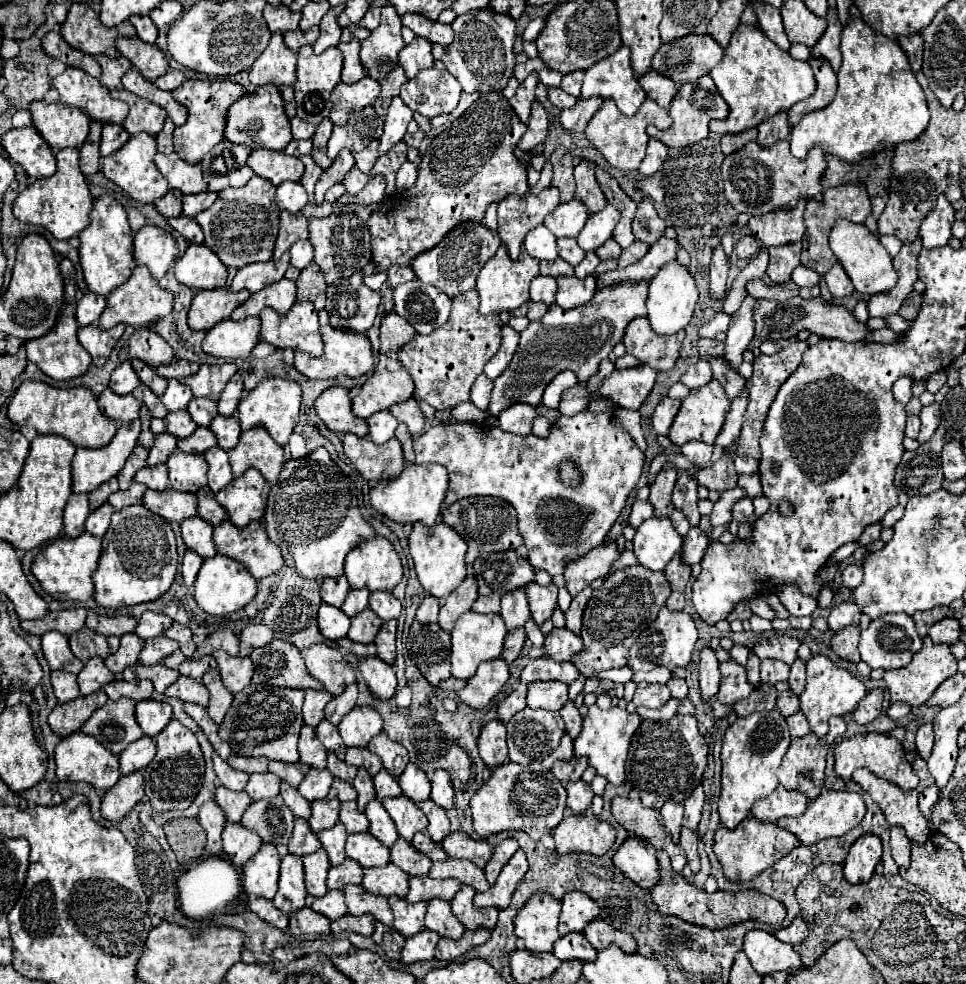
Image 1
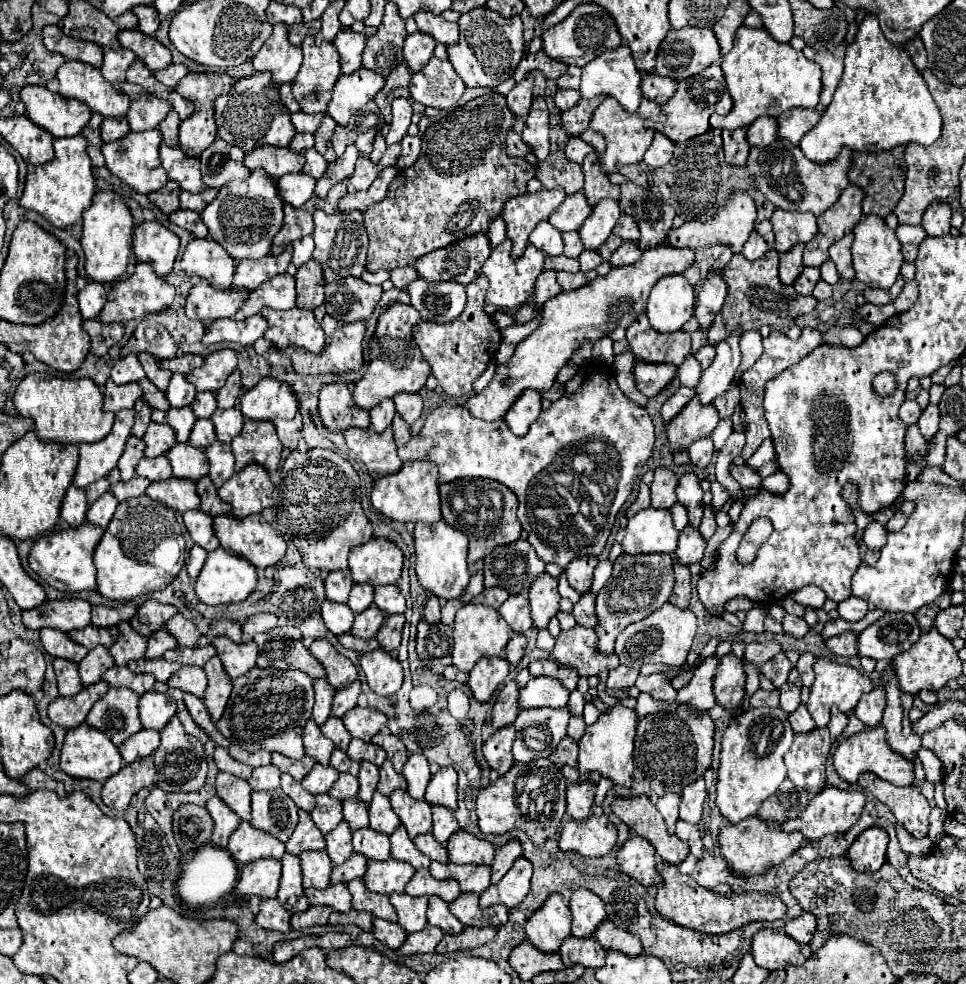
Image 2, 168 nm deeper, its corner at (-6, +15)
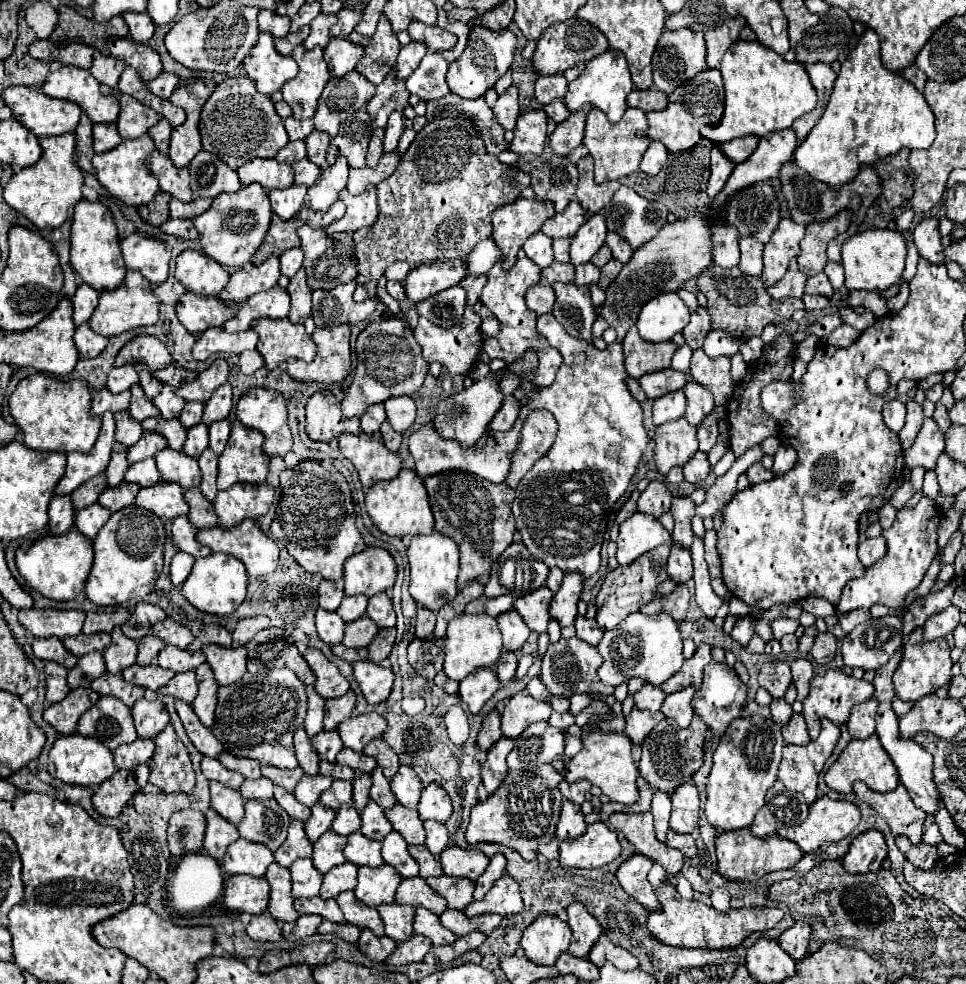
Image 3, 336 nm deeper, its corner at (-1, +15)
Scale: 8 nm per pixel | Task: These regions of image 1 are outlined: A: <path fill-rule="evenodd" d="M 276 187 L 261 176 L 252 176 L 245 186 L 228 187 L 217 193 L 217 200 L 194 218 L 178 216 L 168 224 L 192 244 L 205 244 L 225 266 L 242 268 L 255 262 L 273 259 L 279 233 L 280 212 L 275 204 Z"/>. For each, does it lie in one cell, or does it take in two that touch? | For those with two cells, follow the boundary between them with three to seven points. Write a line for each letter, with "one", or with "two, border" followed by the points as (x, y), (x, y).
A: two, border (194, 218), (202, 230), (205, 243)

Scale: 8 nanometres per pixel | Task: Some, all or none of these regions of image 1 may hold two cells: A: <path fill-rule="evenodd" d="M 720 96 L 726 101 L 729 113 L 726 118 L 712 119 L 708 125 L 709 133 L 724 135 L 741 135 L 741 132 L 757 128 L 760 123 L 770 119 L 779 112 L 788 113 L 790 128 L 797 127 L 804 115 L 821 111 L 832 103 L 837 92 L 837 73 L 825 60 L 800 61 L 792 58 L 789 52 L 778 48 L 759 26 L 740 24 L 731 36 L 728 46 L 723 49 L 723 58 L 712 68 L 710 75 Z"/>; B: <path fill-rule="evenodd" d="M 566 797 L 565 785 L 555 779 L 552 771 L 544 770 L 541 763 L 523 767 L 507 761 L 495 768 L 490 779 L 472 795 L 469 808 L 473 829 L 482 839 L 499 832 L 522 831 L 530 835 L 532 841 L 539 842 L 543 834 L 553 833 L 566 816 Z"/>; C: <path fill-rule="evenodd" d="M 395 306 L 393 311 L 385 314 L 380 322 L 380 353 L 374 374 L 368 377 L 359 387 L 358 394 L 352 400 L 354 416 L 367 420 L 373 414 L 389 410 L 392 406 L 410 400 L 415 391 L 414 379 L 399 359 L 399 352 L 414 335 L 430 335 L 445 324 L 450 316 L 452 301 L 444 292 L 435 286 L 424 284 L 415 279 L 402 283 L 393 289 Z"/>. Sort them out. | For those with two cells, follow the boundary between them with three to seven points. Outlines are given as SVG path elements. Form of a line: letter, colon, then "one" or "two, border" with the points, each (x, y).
A: two, border (809, 61), (808, 63), (816, 83), (816, 90), (808, 98), (798, 101), (788, 112)
B: one
C: two, border (393, 311), (403, 317), (417, 332)

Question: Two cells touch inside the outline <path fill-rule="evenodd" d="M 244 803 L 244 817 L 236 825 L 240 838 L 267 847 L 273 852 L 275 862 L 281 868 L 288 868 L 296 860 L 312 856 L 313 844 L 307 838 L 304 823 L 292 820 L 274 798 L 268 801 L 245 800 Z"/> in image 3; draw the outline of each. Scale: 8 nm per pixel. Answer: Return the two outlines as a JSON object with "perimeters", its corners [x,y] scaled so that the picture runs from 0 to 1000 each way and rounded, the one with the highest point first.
{"perimeters":[[[[254,813],[252,832],[245,837],[248,852],[273,859],[282,866],[294,857],[301,831],[284,814]]],[[[301,833],[298,849],[287,865],[283,866],[285,876],[291,882],[298,882],[306,874],[321,872],[324,867],[324,858],[316,847],[313,834]]]]}

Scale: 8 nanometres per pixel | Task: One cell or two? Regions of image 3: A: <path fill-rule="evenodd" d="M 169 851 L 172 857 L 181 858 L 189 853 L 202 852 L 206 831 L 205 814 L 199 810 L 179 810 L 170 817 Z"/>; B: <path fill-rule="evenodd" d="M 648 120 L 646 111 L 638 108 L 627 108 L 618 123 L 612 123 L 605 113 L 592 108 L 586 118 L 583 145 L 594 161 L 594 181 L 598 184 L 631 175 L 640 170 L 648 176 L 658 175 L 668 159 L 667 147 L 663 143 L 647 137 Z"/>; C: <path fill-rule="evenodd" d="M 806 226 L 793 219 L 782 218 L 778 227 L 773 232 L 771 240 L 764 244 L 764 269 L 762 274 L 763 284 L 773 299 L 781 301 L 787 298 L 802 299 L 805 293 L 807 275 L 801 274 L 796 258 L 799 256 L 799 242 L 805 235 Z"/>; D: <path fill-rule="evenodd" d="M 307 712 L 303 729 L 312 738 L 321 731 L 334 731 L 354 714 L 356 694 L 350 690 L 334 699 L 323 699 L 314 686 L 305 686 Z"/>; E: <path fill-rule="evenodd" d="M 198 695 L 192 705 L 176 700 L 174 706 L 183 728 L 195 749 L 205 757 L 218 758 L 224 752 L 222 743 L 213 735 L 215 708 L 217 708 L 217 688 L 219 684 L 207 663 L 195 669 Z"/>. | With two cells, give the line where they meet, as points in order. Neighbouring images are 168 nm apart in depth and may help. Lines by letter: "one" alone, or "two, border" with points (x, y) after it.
A: one
B: two, border (650, 140), (640, 158), (639, 169)
C: two, border (795, 258), (787, 265), (781, 278), (768, 290)
D: two, border (325, 699), (322, 726), (324, 730)
E: two, border (192, 705), (192, 710), (196, 716), (206, 726), (211, 728)

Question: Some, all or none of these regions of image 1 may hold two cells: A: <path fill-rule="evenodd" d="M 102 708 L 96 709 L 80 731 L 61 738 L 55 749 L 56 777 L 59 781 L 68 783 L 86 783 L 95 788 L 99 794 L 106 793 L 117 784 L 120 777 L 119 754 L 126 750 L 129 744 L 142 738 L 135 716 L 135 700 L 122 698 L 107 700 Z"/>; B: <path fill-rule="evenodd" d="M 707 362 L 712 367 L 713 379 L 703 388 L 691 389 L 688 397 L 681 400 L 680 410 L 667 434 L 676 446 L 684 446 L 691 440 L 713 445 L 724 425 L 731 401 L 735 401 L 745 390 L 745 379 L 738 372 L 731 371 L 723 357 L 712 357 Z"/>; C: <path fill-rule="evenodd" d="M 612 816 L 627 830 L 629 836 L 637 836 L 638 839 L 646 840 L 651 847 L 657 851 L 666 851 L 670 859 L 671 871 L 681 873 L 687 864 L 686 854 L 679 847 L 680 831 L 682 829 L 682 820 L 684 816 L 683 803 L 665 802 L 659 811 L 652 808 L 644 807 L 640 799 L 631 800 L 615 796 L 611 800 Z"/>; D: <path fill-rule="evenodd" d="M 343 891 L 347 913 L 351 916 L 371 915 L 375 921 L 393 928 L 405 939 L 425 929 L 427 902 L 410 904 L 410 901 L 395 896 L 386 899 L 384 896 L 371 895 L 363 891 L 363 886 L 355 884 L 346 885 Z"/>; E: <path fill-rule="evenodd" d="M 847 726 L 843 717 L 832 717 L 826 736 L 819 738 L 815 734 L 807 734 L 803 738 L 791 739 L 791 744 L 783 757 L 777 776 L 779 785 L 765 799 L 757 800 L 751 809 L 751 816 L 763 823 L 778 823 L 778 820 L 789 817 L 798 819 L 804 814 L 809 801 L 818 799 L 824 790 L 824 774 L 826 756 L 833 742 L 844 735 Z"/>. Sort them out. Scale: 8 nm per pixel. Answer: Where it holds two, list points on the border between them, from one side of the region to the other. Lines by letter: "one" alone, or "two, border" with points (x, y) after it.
A: two, border (80, 731), (87, 735), (92, 735), (118, 757)
B: two, border (713, 379), (720, 384), (725, 395), (731, 400)
C: two, border (659, 811), (658, 813), (661, 816), (663, 825), (670, 834), (670, 838), (676, 843)
D: two, border (388, 899), (387, 904), (390, 908), (393, 927)
E: two, border (779, 785), (787, 790), (799, 791), (809, 800)

